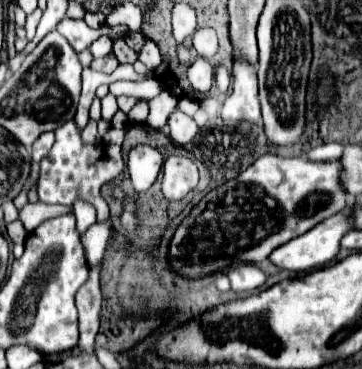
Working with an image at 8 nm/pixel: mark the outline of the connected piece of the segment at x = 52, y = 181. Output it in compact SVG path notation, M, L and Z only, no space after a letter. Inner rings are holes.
M68 121L56 129L56 141L50 153L40 163L40 179L38 179L38 195L42 203L60 203L72 205L78 199L88 201L96 207L98 223L108 221L108 205L100 195L100 187L118 177L124 169L122 149L112 143L86 145L80 135L80 127L74 121ZM60 157L66 157L60 159Z

